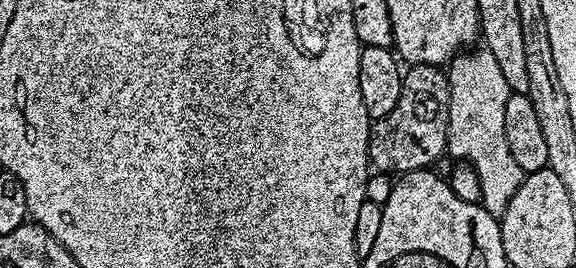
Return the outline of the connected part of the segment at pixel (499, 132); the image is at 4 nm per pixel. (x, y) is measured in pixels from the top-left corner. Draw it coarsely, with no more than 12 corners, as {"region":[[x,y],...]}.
{"region":[[484,45],[447,67],[447,151],[504,215],[523,173],[507,149],[511,94]]}

